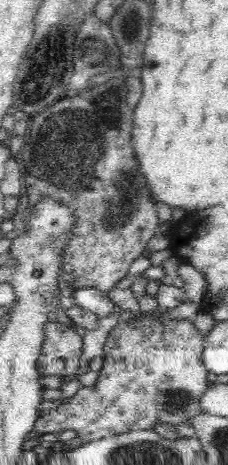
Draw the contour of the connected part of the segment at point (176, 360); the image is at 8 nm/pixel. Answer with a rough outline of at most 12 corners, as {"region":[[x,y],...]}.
{"region":[[158,305],[34,431],[83,442],[202,413],[205,335]]}

